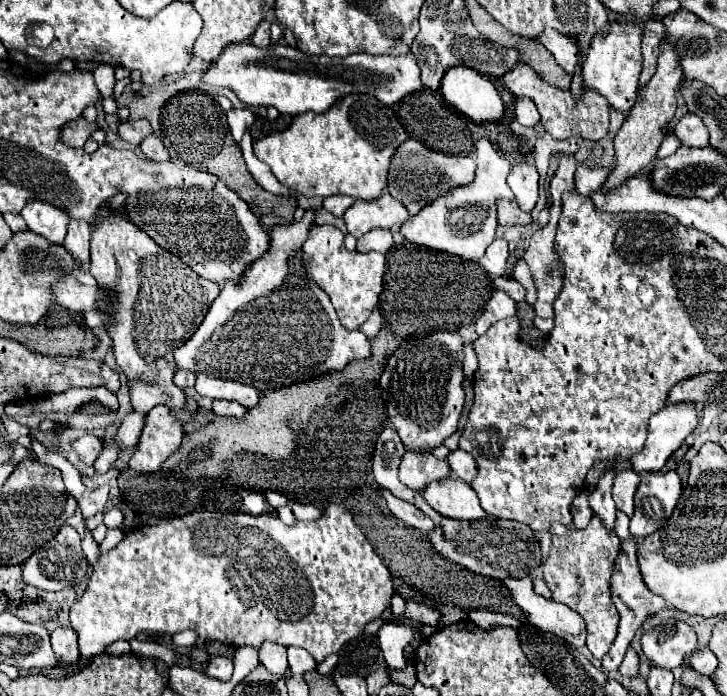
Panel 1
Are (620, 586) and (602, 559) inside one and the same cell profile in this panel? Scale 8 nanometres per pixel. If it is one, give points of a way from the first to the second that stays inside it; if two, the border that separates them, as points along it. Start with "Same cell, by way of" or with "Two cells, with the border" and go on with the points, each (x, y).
Two cells, with the border (601, 660), (607, 655), (618, 635), (619, 612), (611, 599), (610, 580), (615, 572), (615, 561), (619, 554), (620, 540)

